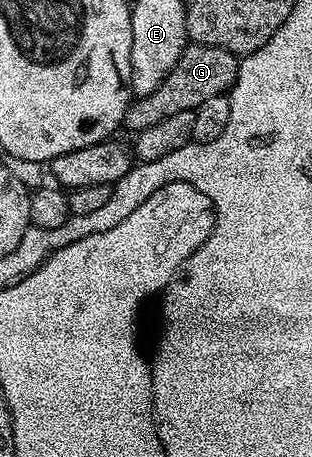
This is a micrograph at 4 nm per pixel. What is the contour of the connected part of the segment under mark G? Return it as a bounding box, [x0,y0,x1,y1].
[124,44,238,135]

